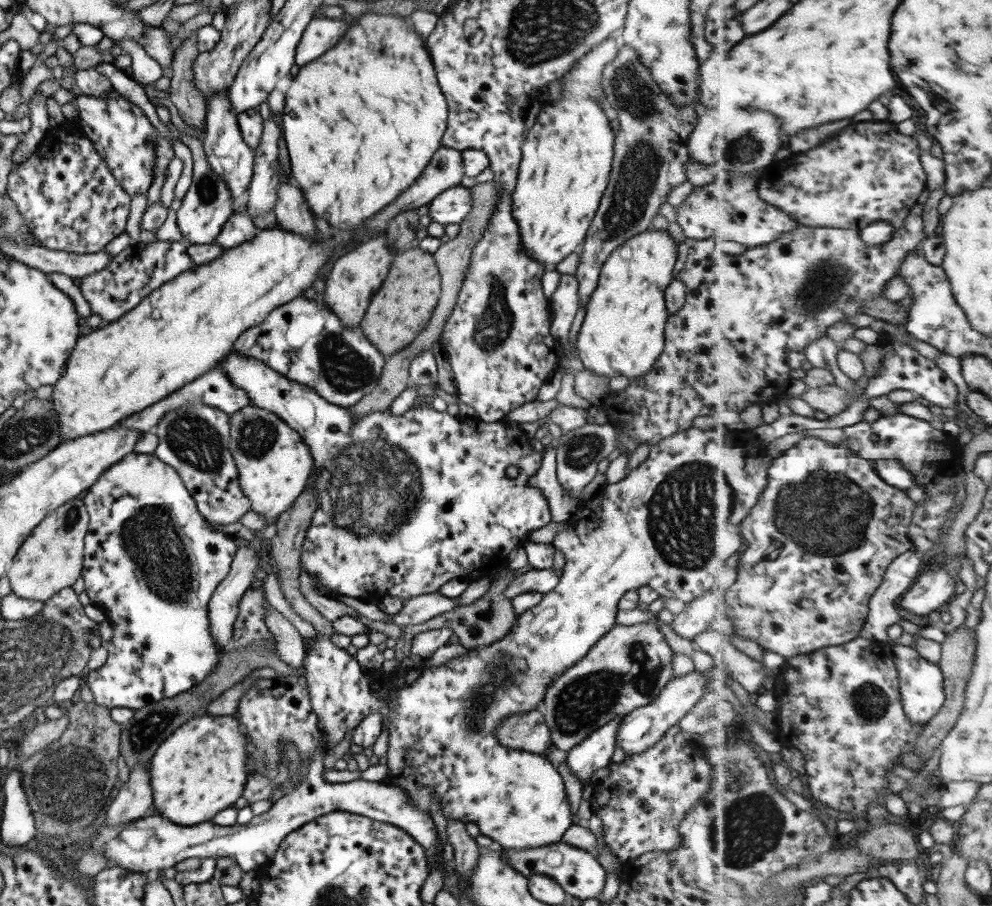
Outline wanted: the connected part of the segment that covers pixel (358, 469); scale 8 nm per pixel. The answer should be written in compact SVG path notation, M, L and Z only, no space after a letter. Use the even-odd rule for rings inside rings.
M234 349L228 352L228 355L217 367L221 367L223 372L230 378L234 387L246 390L251 405L267 409L274 412L280 419L283 419L295 432L303 437L303 442L309 447L311 453L311 476L315 477L315 502L317 502L318 516L311 527L307 528L303 542L300 548L300 566L314 582L314 577L318 578L319 584L325 588L324 594L320 591L315 583L314 588L319 595L333 599L333 596L345 596L359 599L361 602L376 604L384 596L396 597L401 600L404 605L407 600L425 594L433 594L438 588L448 580L460 580L473 582L487 579L497 575L503 568L508 566L508 554L515 545L523 546L528 541L528 534L550 522L550 511L547 500L543 497L541 490L531 489L528 487L528 481L533 474L537 473L542 460L542 452L537 452L531 448L528 439L529 436L522 429L509 422L492 422L487 423L478 418L470 418L465 416L451 416L446 411L435 411L430 406L418 404L414 408L397 417L391 415L388 409L383 412L370 412L361 418L352 416L348 407L340 407L327 402L321 398L315 391L297 384L292 380L287 380L278 372L271 370L266 364L260 360L249 358L237 354ZM507 466L514 466L518 470L516 478L509 480L505 478L504 471Z

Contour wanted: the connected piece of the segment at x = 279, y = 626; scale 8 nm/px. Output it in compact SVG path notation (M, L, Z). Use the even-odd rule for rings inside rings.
M267 606L264 623L276 640L277 656L287 666L302 666L301 659L305 655L299 633L279 612Z

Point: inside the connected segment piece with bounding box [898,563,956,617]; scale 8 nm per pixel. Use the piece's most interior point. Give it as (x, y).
(933, 590)

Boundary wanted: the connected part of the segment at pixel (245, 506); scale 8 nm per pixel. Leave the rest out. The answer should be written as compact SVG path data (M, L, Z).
M191 403L181 405L179 409L167 410L160 416L155 425L154 435L158 443L152 452L157 459L167 466L171 466L179 476L183 487L191 496L197 506L197 511L211 526L224 526L240 521L240 518L249 511L249 502L243 496L239 482L237 482L237 470L233 464L231 453L227 448L229 444L229 415L211 405Z

